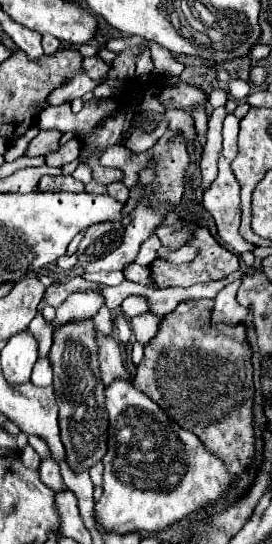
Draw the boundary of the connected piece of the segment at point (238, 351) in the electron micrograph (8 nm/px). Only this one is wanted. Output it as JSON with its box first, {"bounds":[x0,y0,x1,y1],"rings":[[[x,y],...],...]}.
{"bounds":[133,301,253,471],"rings":[[[181,301],[175,311],[167,313],[161,319],[157,335],[145,345],[145,357],[137,365],[133,385],[149,395],[173,421],[183,429],[195,433],[205,449],[219,457],[227,471],[233,471],[235,457],[241,461],[241,467],[247,467],[253,461],[253,365],[251,365],[251,345],[243,325],[211,325],[209,311],[213,301]]]}

